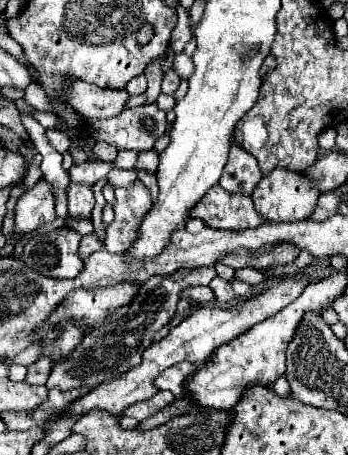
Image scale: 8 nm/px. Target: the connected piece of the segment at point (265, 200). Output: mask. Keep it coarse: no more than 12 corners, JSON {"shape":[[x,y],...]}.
{"shape":[[281,167],[253,191],[271,221],[309,219],[319,189]]}

